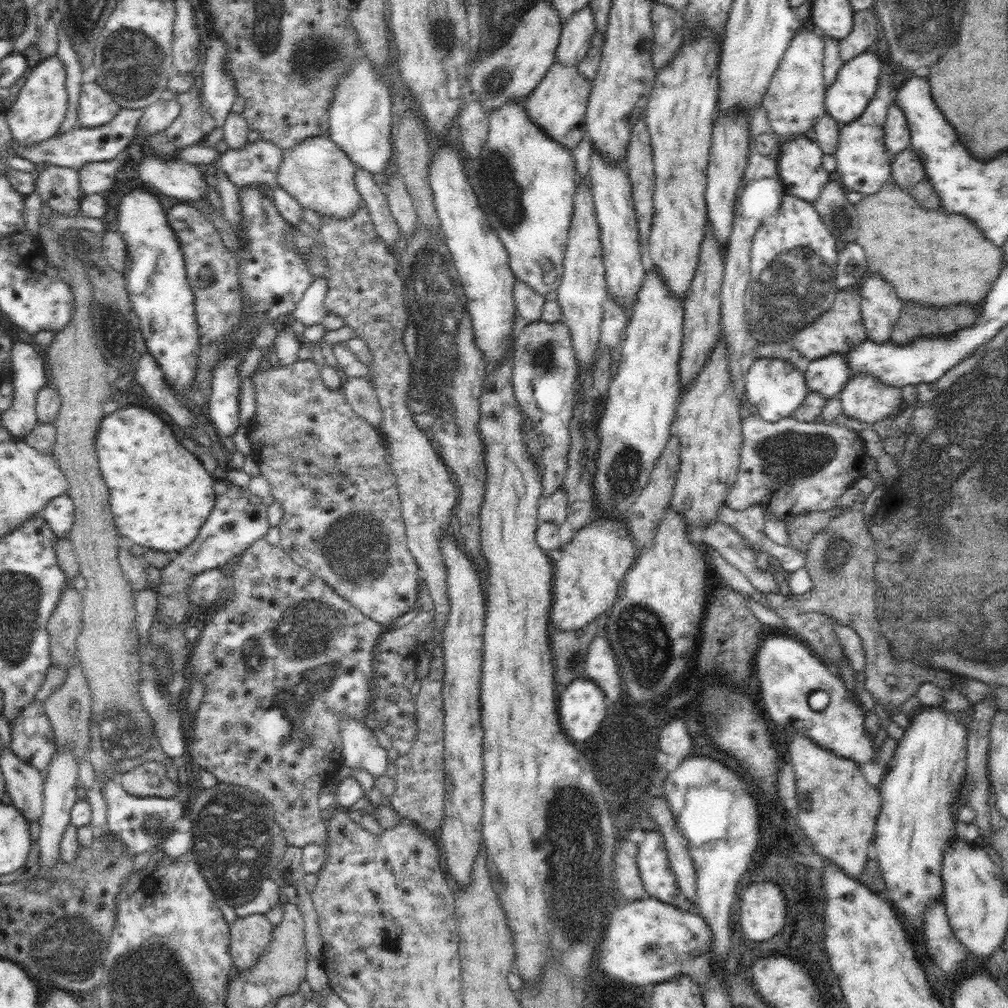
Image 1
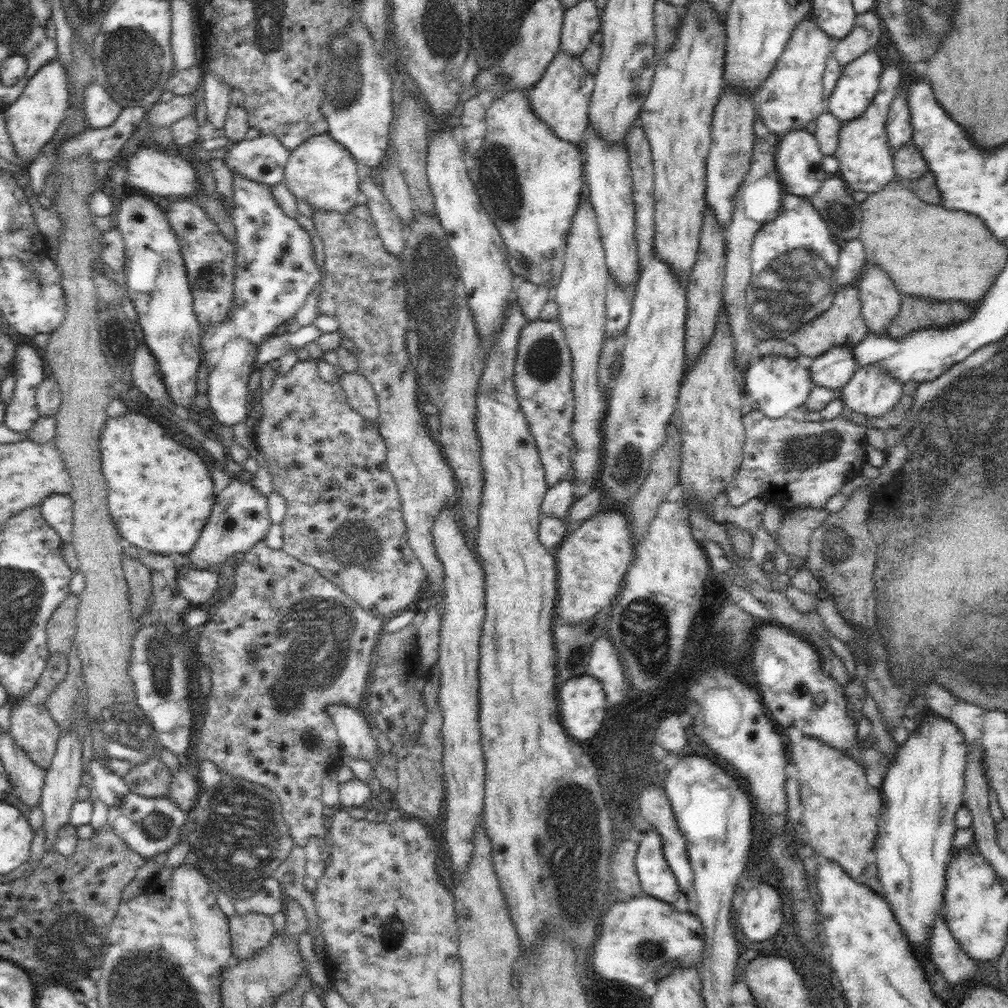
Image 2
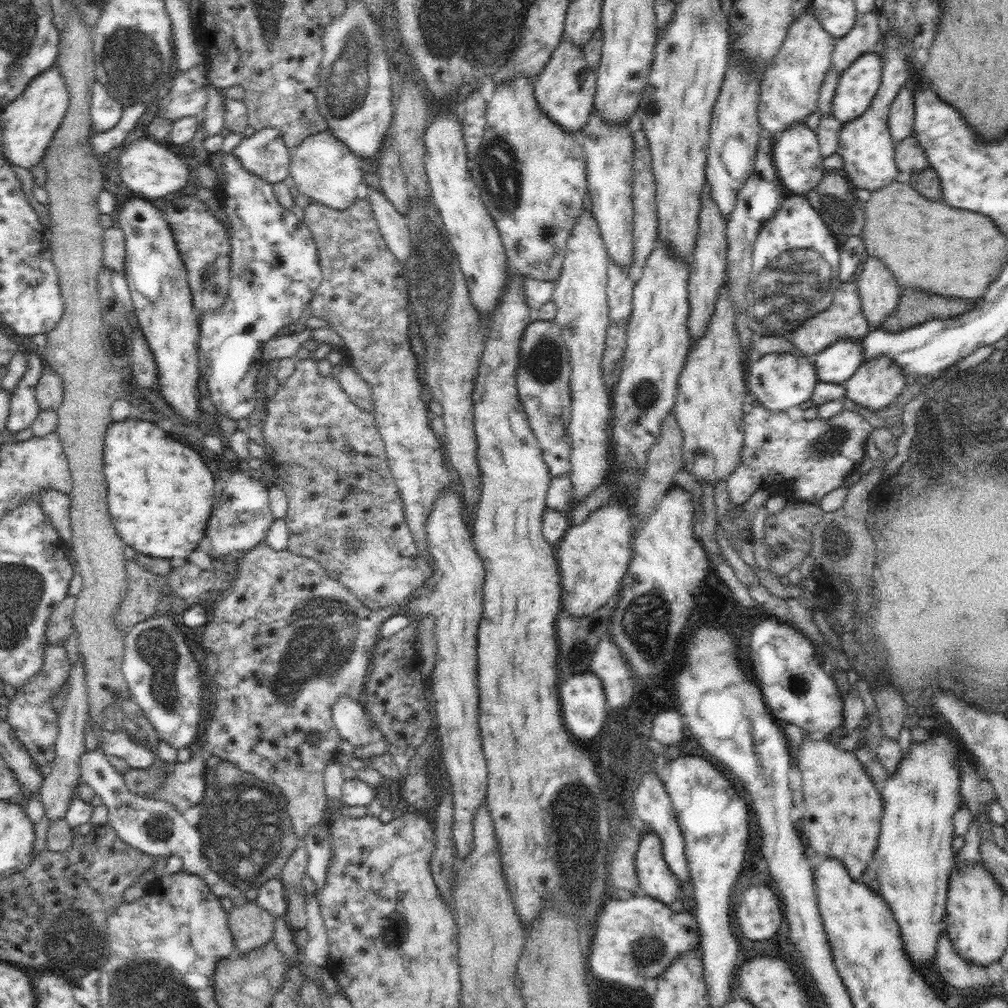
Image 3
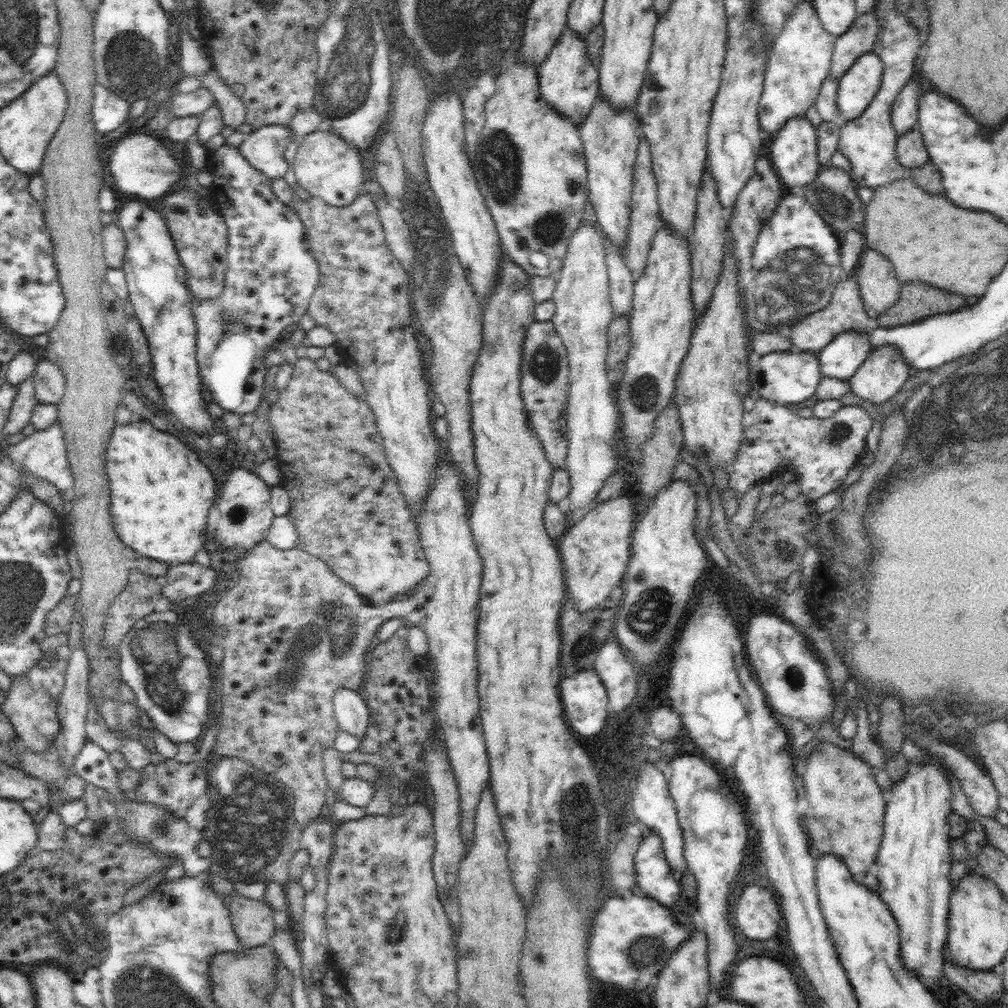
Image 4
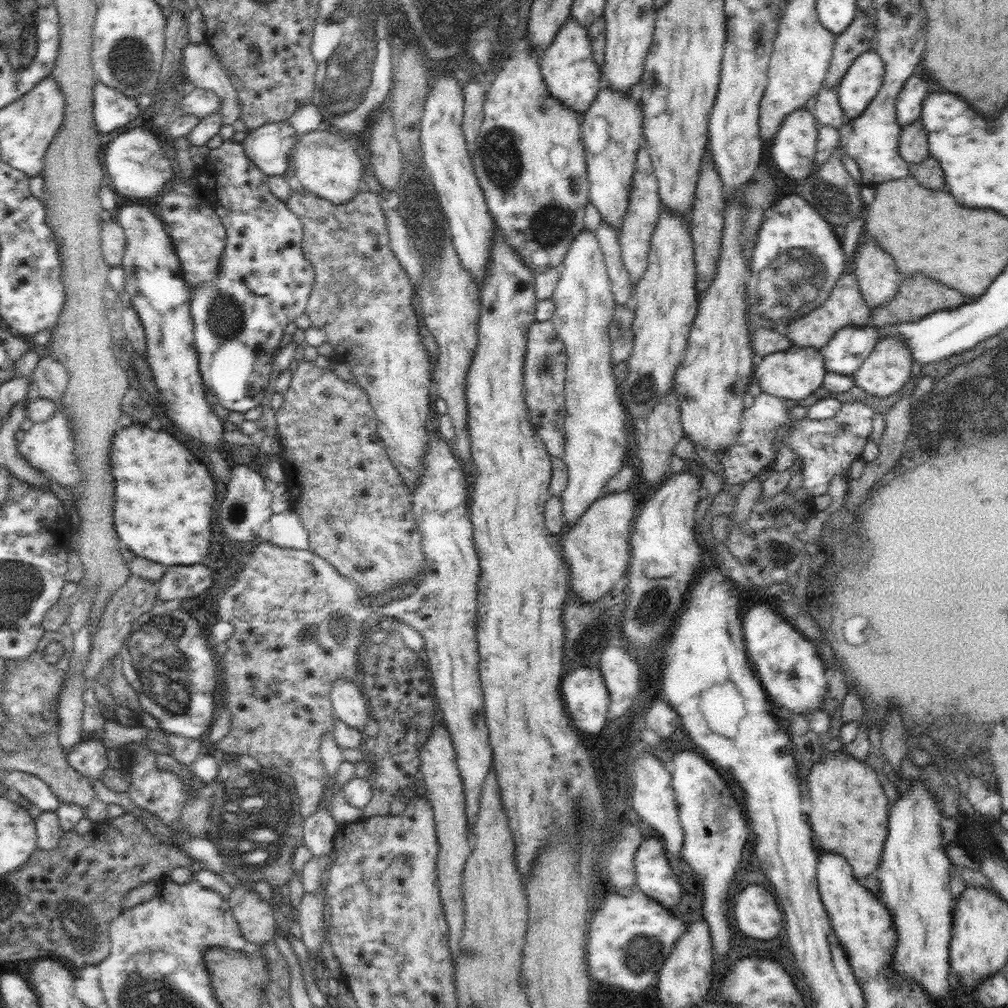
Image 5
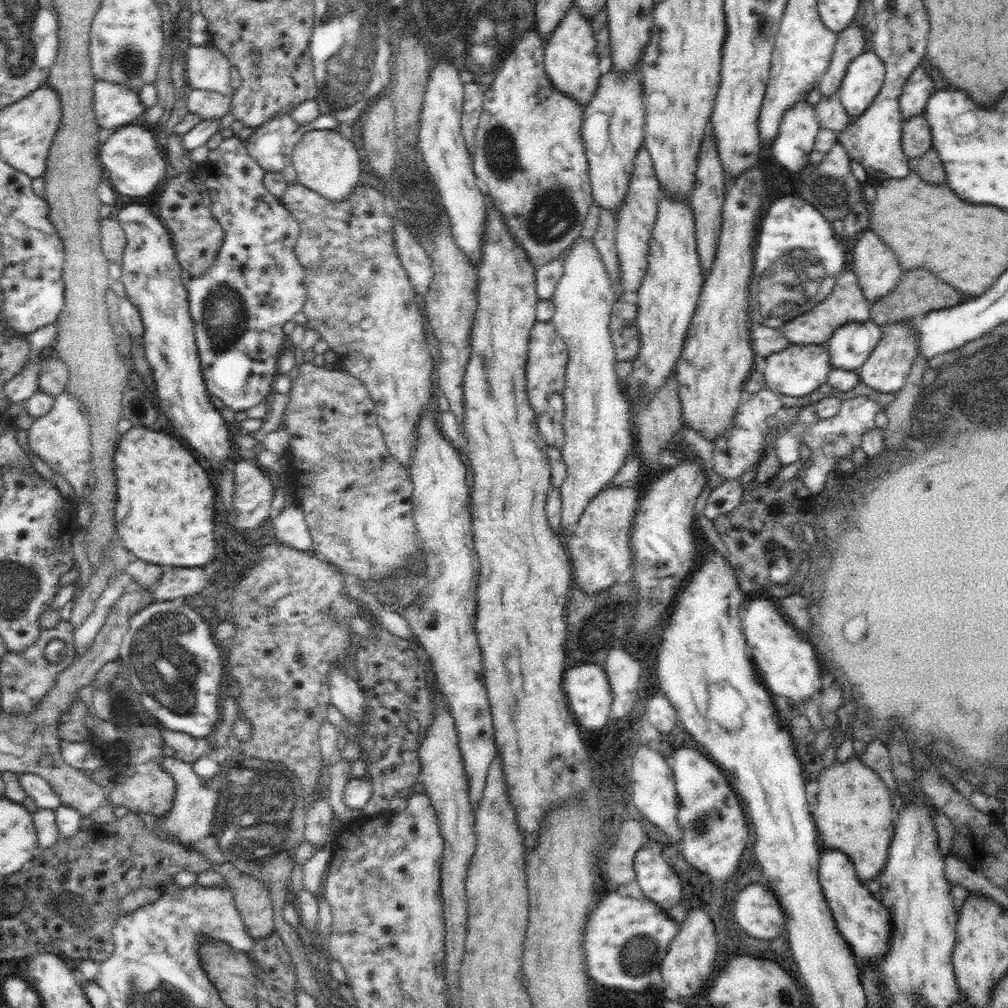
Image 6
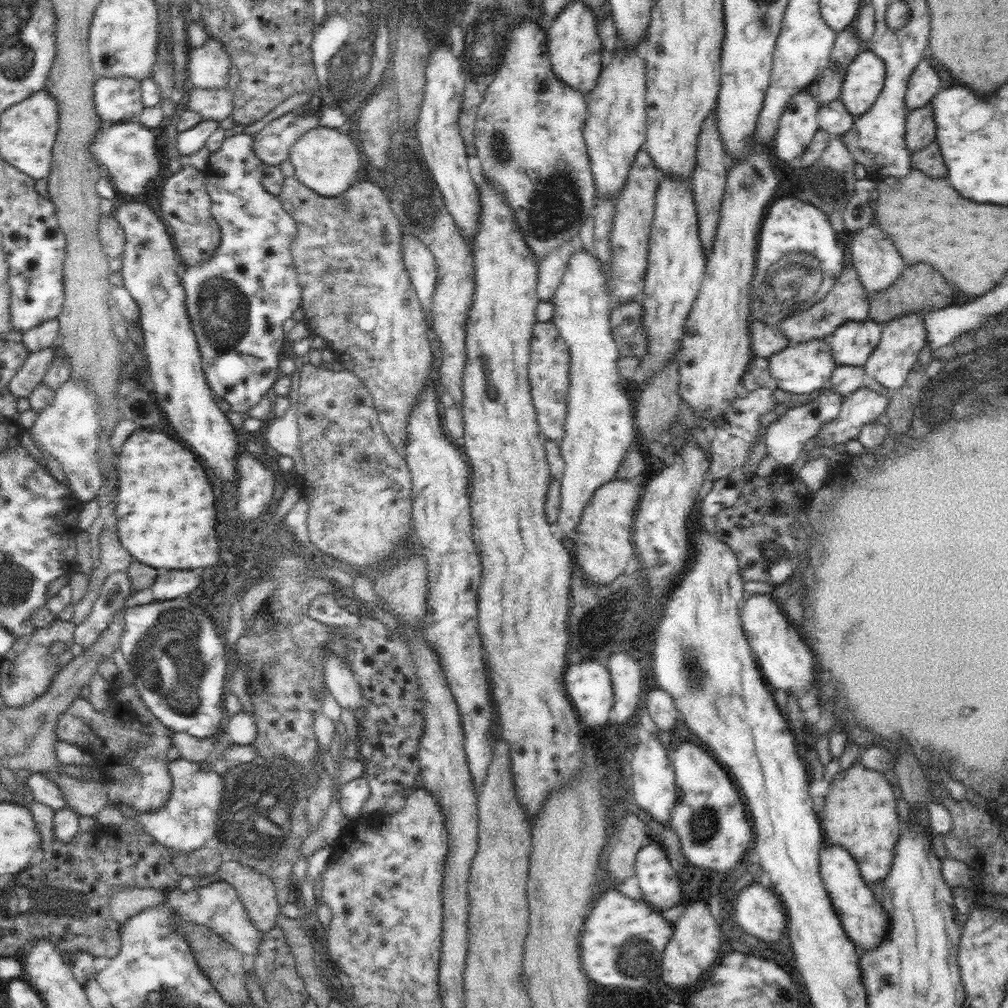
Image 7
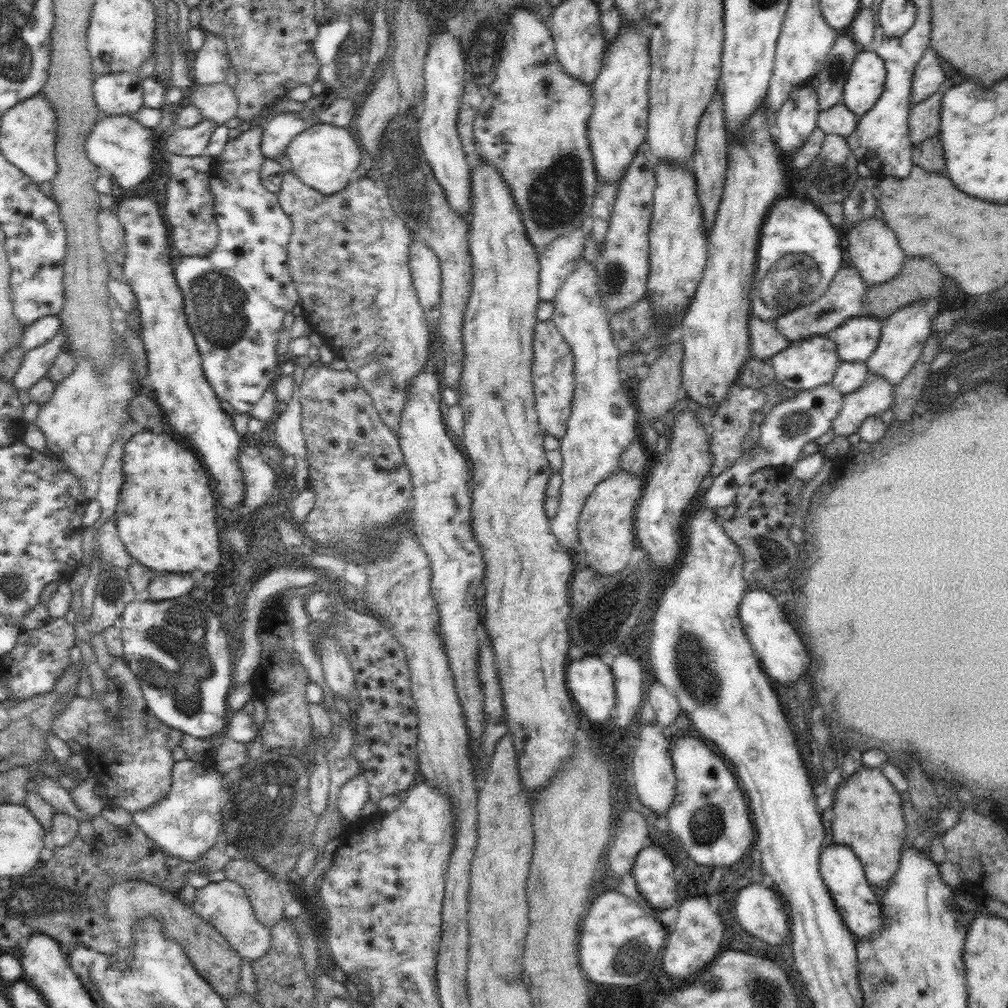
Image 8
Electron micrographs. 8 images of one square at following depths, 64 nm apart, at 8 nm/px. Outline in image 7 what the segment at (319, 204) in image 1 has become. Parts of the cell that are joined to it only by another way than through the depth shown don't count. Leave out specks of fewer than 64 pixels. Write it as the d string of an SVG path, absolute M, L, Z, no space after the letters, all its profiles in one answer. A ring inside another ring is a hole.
M318 126L303 134L292 145L289 160L297 179L322 196L332 197L346 192L362 174L360 152L354 140L348 134L327 126Z

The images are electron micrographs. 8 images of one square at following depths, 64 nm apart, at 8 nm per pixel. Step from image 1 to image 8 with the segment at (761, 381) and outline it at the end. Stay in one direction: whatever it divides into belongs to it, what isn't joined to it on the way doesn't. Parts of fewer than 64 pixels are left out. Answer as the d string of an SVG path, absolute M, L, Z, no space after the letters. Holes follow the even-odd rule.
M814 335L808 339L789 344L784 350L771 357L776 381L792 390L812 390L829 384L840 364L834 340L830 335Z

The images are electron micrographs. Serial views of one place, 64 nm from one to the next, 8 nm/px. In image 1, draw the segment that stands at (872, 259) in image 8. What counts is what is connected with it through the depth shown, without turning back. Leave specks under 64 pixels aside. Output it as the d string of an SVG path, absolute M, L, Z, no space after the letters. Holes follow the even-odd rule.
M868 276L858 288L861 293L861 317L866 328L867 339L878 344L891 341L893 328L898 324L902 313L900 298L894 288L882 280L882 276Z

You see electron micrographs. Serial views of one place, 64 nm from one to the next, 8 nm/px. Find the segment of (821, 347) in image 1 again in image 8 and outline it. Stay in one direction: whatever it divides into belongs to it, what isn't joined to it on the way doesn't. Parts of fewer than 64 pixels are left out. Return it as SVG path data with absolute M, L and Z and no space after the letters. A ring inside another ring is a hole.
M855 267L842 268L832 279L832 283L830 283L830 287L828 287L824 296L806 307L801 306L801 308L780 314L774 320L774 324L778 331L786 336L790 344L814 335L830 335L850 317L870 315L870 306L866 294L867 288L867 283Z

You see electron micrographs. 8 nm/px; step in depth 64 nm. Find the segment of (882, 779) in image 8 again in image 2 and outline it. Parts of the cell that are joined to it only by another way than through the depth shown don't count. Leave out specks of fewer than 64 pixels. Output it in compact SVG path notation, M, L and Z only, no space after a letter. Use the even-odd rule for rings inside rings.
M804 736L798 744L788 745L788 747L791 766L800 772L800 800L804 806L802 824L806 826L812 840L816 840L816 846L820 848L820 854L824 858L836 860L853 879L863 879L863 872L872 860L870 851L873 850L876 840L878 828L876 824L882 817L880 808L883 809L883 800L878 790L868 786L866 773L858 761L843 751L826 745L820 738Z

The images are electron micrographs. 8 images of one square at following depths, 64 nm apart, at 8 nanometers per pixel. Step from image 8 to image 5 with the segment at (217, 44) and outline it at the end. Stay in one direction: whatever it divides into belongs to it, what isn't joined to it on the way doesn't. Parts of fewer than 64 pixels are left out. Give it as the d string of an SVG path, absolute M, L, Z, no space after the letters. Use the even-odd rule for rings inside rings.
M205 41L191 43L183 48L183 66L181 72L184 81L193 82L198 88L214 91L221 100L223 124L234 124L241 118L241 106L238 103L232 78L216 54Z

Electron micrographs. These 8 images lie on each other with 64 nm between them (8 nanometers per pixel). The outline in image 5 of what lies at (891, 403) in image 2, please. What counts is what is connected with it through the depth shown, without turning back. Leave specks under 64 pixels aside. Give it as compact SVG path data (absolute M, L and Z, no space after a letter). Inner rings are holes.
M898 335L883 336L862 366L853 374L853 381L878 399L903 390L910 380L914 362L910 347Z

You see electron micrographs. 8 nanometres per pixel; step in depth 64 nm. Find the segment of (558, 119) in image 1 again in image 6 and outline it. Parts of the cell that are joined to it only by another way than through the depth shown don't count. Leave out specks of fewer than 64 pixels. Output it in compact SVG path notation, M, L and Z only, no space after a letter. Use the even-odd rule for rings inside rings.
M572 5L566 16L558 23L556 30L544 45L544 67L546 75L560 91L569 94L582 107L595 96L601 73L599 70L596 39L592 33L592 19L586 18L577 7Z

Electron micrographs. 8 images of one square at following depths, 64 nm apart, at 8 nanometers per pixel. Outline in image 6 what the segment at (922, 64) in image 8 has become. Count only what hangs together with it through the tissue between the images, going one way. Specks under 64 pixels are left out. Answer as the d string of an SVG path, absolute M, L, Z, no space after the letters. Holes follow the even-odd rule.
M920 64L908 77L899 98L902 120L905 122L911 116L918 116L923 112L934 91L932 78L926 74L926 70Z

